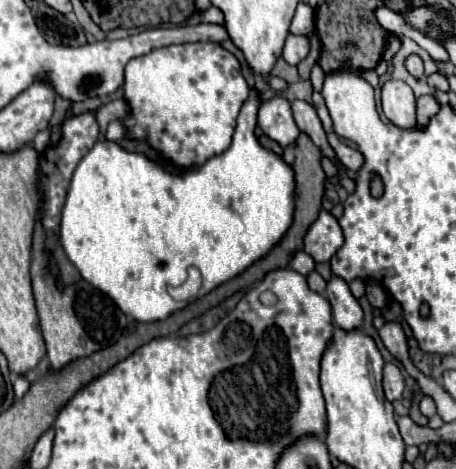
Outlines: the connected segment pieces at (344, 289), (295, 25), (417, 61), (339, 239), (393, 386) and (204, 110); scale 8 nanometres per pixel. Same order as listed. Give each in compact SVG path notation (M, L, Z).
M333 276L327 284L327 298L333 308L333 324L345 332L359 330L363 326L363 310L349 292L349 286Z
M299 2L297 12L293 16L291 22L291 34L299 34L299 36L307 36L311 38L315 32L315 24L313 24L313 8L305 2Z
M417 54L407 56L405 66L407 66L407 70L409 70L411 76L415 76L415 78L421 78L421 76L423 76L423 60L421 60Z
M321 210L317 220L309 226L305 234L305 246L303 250L315 260L315 262L329 262L331 256L343 246L343 232L339 228L337 218L333 218L329 212Z
M387 362L383 366L383 390L385 390L385 396L387 400L399 400L401 394L403 394L403 388L405 388L405 382L403 382L403 376L401 376L401 370Z
M215 42L171 44L133 58L125 68L123 86L125 102L129 104L129 116L123 120L127 138L153 146L163 160L169 160L179 168L193 168L193 164L203 166L209 158L225 152L231 146L239 110L251 92L245 78L233 76L233 70L241 70L239 60Z

